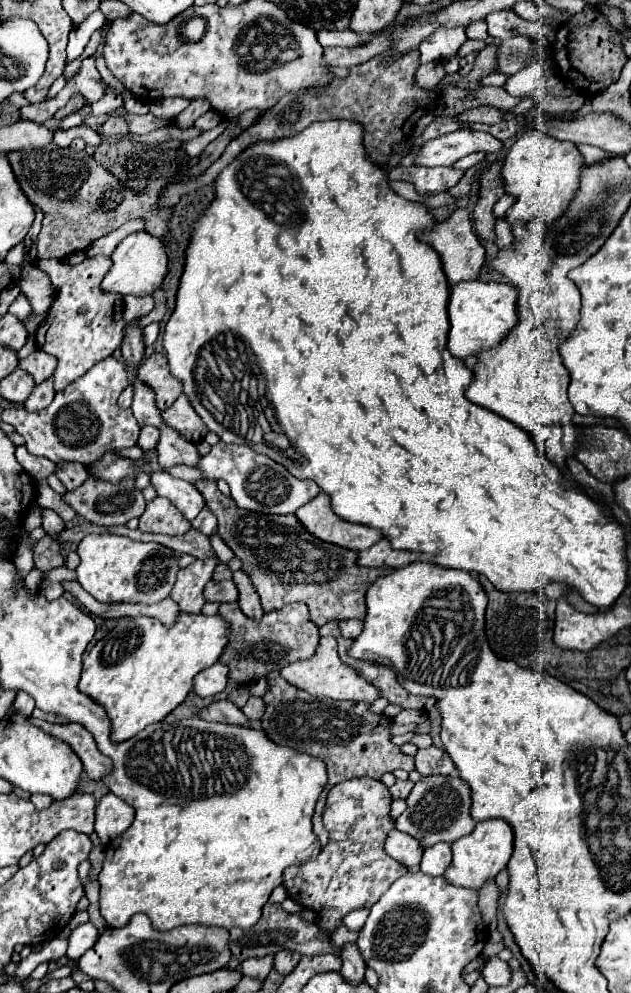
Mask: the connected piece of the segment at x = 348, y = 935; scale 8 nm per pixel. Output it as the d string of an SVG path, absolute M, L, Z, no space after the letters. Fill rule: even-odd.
M340 927L340 929L336 929L336 931L330 935L330 943L336 945L336 947L342 947L342 943L356 941L356 937L358 937L356 931L350 931L348 927Z

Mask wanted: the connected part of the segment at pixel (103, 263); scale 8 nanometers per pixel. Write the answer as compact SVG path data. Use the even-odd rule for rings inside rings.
M86 257L80 265L74 267L66 259L38 259L36 265L50 277L50 283L56 291L48 317L36 331L36 343L38 349L58 359L58 367L54 371L54 387L56 391L62 391L68 383L122 347L126 333L122 297L118 293L102 291L100 287L106 271L110 269L108 257Z

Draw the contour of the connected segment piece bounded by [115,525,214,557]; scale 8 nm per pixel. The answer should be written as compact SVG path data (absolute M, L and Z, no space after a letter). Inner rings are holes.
M126 525L115 526L115 534L127 536L131 539L138 539L138 541L156 541L160 545L170 547L176 553L190 553L194 557L208 557L212 555L212 547L206 535L202 535L200 531L194 531L194 527L180 537L170 537L170 535L158 535L158 533L140 533L138 529L131 530ZM120 526L123 526L123 528ZM120 529L121 530L120 532Z

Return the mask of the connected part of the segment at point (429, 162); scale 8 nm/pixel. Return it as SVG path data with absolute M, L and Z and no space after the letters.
M460 129L448 135L440 135L438 139L426 141L422 145L420 157L414 165L422 167L440 167L440 165L454 165L458 159L484 151L484 153L500 153L502 151L502 141L494 139L490 133L484 131L470 131L470 129Z

